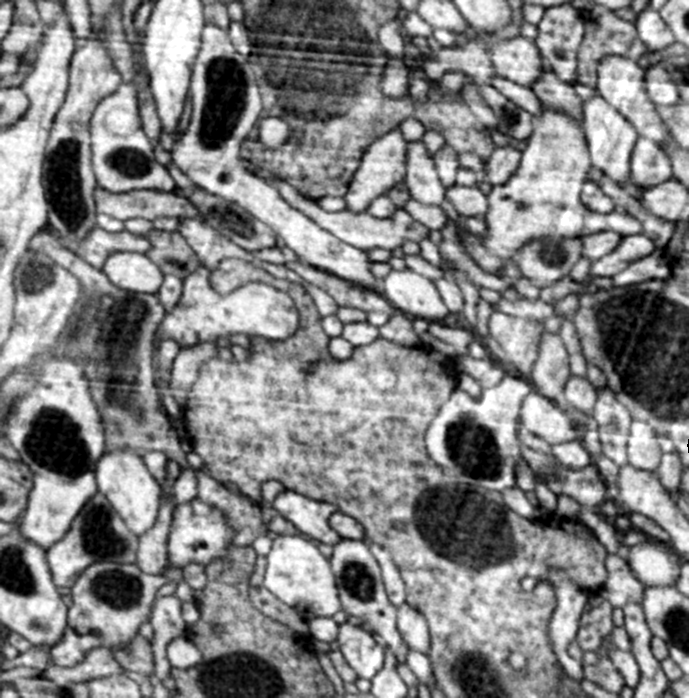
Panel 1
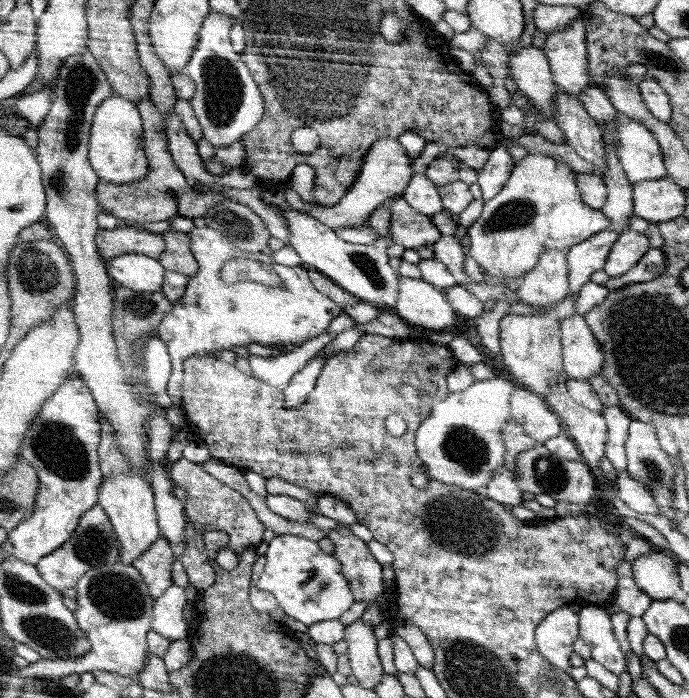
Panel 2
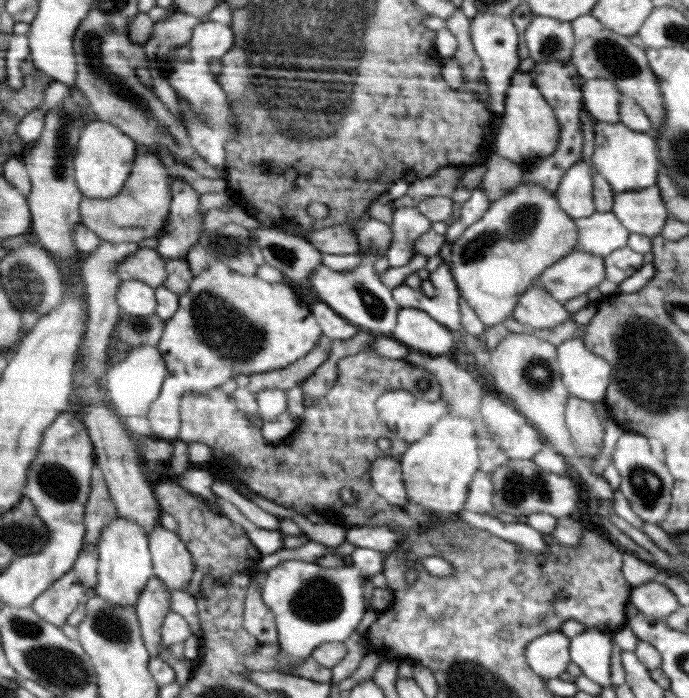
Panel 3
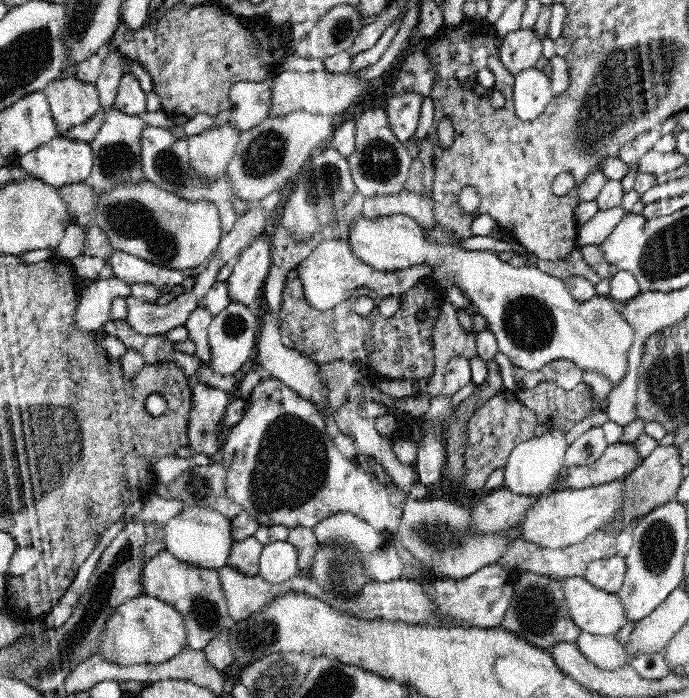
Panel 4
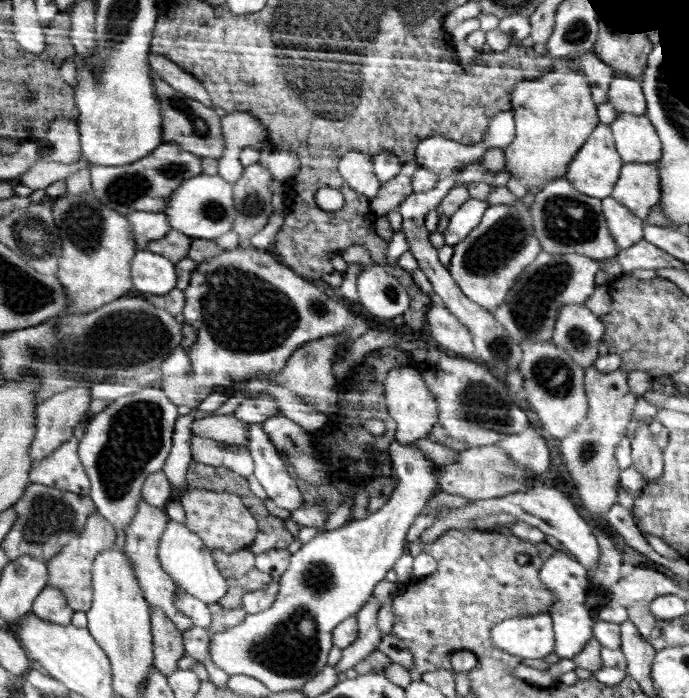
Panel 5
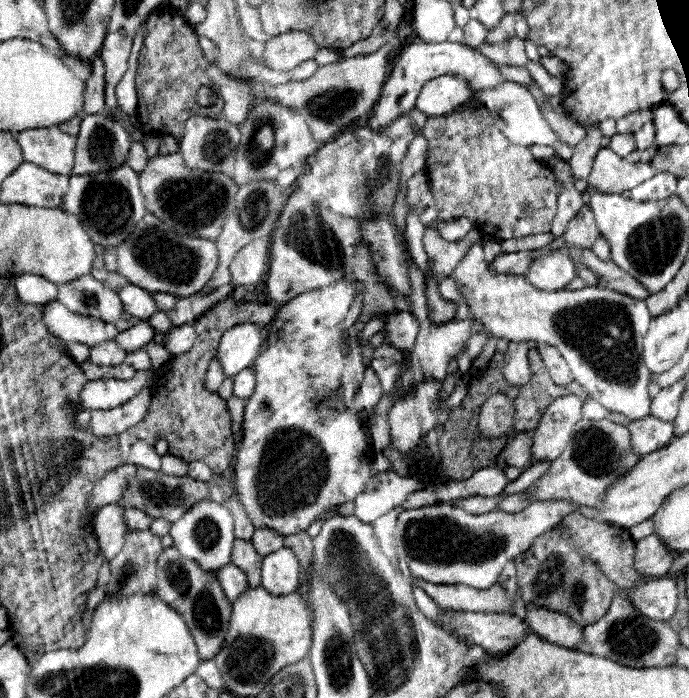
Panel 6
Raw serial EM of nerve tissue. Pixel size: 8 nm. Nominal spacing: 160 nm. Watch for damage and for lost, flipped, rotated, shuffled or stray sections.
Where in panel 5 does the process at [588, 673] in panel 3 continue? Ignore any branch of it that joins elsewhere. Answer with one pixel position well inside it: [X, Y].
[572, 622]

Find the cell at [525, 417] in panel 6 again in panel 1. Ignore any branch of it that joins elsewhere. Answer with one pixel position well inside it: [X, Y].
[256, 697]

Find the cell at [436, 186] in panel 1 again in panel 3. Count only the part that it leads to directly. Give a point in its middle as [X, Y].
[409, 225]

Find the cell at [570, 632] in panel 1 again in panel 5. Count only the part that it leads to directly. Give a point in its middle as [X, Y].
[531, 637]

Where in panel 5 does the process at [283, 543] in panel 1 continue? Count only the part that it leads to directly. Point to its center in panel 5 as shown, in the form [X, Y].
[333, 577]

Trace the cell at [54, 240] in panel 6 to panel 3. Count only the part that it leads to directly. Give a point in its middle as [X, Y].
[529, 133]

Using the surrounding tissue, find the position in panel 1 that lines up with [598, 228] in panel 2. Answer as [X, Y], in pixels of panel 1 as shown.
[598, 228]

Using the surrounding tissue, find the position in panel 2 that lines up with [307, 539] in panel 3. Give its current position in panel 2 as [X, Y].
[312, 519]

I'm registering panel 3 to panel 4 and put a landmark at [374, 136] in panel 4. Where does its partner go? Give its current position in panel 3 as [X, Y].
[532, 492]

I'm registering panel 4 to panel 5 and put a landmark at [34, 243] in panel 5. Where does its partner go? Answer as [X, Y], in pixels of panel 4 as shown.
[276, 683]

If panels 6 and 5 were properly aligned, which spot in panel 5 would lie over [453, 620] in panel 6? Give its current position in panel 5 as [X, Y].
[54, 418]

